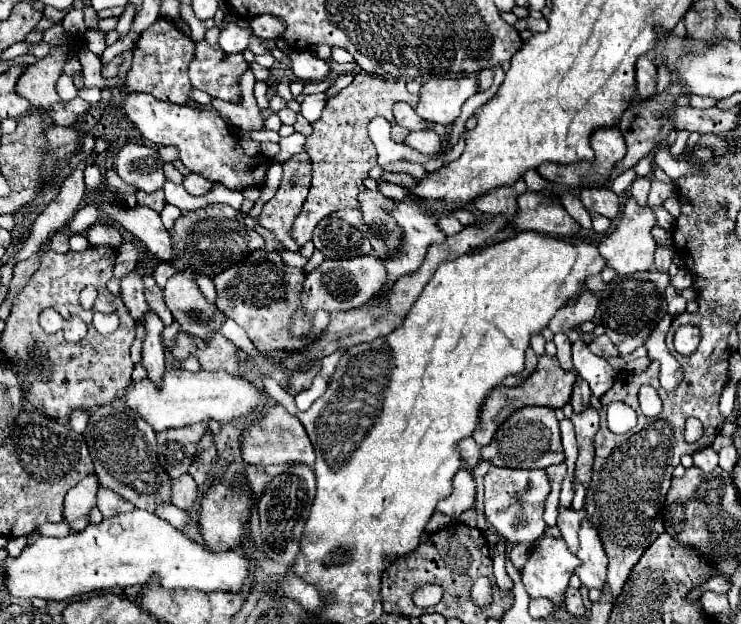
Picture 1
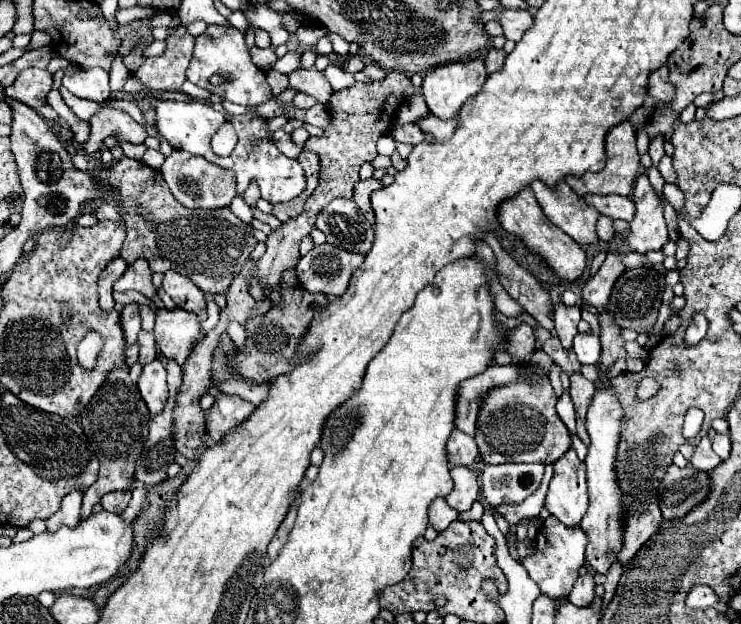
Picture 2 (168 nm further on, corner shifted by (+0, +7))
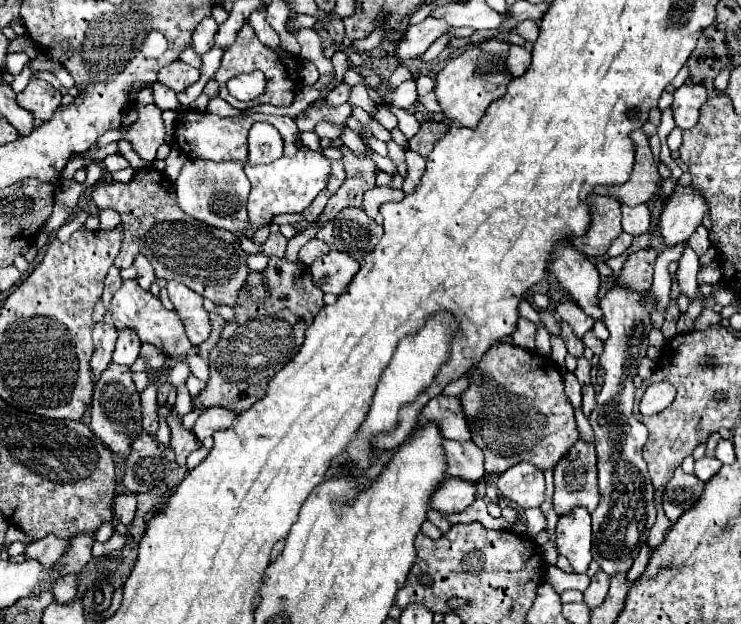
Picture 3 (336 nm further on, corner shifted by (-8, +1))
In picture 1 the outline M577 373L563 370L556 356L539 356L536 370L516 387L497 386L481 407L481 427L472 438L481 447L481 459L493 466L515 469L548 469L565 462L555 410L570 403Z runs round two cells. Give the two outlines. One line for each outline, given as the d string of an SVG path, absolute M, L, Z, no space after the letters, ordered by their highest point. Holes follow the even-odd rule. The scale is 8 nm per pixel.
M546 353L539 356L536 370L521 384L516 387L497 386L493 392L488 393L488 397L486 397L481 407L481 427L474 433L472 438L474 438L478 447L488 446L495 437L499 426L512 414L518 412L518 409L525 406L545 406L545 408L552 408L554 411L559 408L563 409L566 404L570 403L576 377L575 370L567 371L560 367L556 356L549 356Z
M525 406L508 417L496 431L488 446L481 447L481 459L493 466L515 469L548 469L565 462L559 421L554 409L545 406Z

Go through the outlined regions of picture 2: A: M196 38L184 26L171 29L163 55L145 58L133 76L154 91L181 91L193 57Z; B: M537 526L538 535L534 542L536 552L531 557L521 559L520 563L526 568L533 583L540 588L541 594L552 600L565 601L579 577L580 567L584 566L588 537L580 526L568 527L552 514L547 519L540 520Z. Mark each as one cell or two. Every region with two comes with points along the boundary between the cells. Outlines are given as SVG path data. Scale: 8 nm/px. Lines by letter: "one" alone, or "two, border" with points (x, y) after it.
A: one
B: one

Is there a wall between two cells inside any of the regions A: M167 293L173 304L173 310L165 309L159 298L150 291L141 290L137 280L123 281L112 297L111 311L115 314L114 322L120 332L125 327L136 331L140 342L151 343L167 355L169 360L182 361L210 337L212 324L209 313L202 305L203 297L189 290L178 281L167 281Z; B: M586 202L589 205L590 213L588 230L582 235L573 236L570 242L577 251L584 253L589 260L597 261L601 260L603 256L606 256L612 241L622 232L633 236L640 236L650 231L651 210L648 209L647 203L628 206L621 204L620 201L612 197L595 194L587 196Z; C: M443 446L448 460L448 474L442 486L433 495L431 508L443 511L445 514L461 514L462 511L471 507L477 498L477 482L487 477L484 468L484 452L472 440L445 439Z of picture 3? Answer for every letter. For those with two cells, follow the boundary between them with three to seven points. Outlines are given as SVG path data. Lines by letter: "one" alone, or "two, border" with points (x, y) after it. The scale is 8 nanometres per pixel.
A: two, border (173, 310), (182, 321), (187, 338), (194, 348)
B: two, border (621, 204), (620, 225), (623, 231)
C: two, border (448, 474), (472, 480), (476, 483)

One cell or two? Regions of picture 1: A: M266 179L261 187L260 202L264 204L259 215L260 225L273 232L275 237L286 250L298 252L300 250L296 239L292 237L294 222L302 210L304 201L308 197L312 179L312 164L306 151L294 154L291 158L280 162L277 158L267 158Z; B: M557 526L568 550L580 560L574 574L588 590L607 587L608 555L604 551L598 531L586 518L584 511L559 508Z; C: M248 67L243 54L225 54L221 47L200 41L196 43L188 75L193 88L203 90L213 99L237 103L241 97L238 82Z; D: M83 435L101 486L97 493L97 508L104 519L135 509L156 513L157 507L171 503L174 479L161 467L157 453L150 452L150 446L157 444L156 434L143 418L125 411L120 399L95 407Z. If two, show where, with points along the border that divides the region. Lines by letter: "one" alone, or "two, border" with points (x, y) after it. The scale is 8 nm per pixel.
A: two, border (281, 162), (283, 171), (281, 180), (265, 205)
B: two, border (586, 518), (579, 526), (579, 545), (576, 554)
C: one
D: two, border (101, 487), (105, 486), (112, 489), (129, 501), (135, 508)

